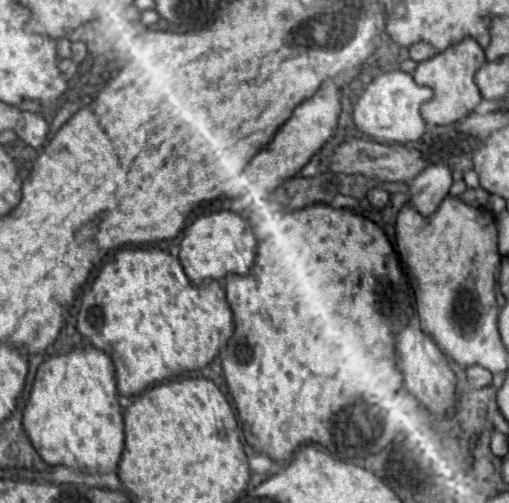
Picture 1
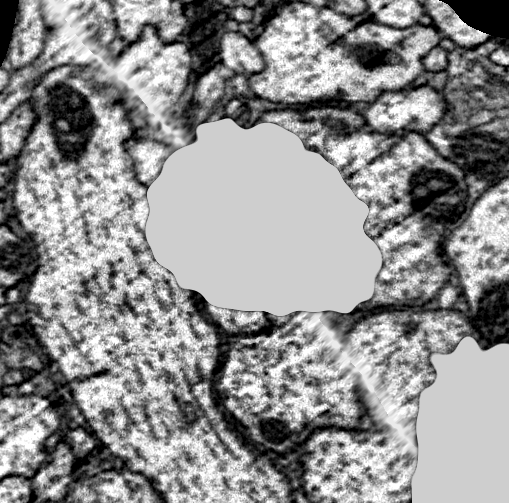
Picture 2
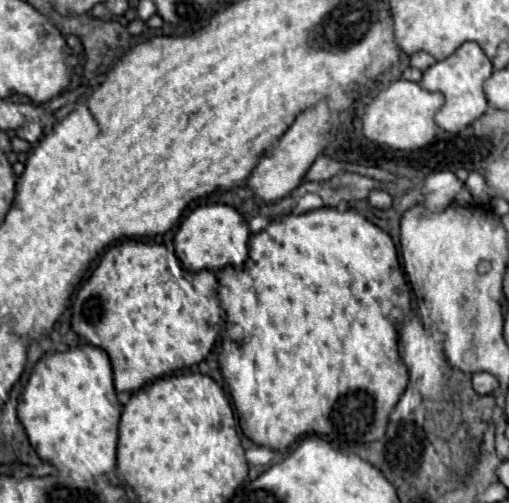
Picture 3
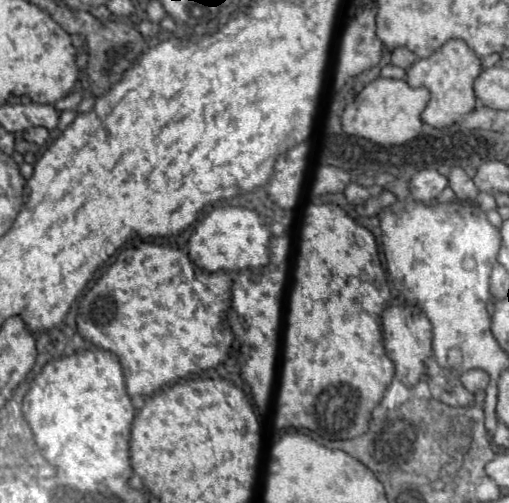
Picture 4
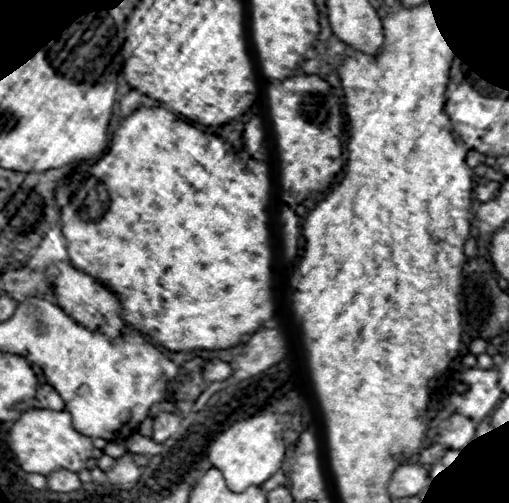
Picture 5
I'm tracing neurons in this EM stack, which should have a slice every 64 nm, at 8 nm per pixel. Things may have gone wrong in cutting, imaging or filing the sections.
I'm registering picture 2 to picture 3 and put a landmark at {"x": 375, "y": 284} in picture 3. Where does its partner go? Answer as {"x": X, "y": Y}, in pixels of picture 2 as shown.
{"x": 312, "y": 137}

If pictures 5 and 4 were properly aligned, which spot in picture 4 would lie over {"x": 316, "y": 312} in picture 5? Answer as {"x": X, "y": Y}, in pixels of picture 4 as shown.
{"x": 237, "y": 152}

